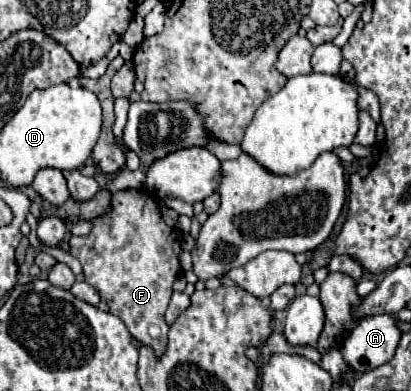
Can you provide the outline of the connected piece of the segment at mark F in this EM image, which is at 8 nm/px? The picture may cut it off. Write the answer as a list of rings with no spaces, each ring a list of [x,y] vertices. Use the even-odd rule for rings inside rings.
[[[119,190],[111,196],[111,212],[97,216],[91,220],[91,232],[87,236],[73,236],[69,240],[69,252],[81,262],[83,266],[83,274],[85,274],[85,282],[89,282],[101,296],[101,300],[105,300],[109,304],[109,312],[119,316],[127,330],[131,332],[131,336],[141,344],[141,346],[151,346],[155,350],[155,356],[161,358],[165,354],[167,348],[167,332],[169,326],[165,324],[165,310],[169,304],[169,298],[173,294],[173,282],[179,278],[181,274],[181,262],[179,262],[179,254],[181,254],[181,236],[177,230],[173,230],[171,226],[165,224],[165,220],[161,218],[161,210],[159,210],[159,202],[155,196],[141,192],[141,190]],[[151,324],[159,324],[163,330],[163,338],[161,342],[155,342],[147,328]]]

